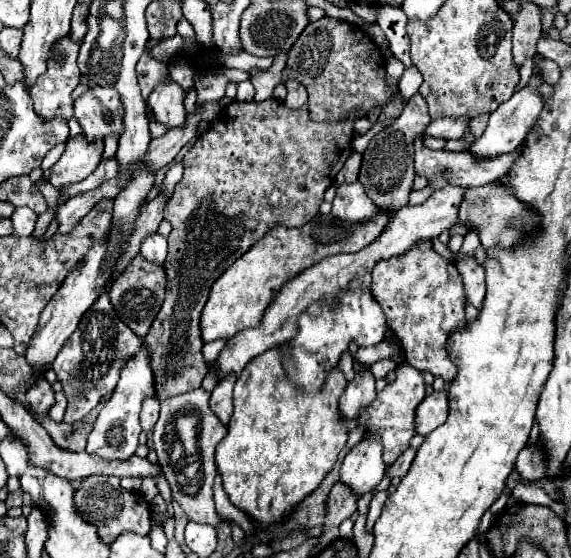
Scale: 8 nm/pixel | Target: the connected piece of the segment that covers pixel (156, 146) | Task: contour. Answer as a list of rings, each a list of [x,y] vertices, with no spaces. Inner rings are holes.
[[[197,109],[195,115],[187,115],[185,129],[169,129],[163,137],[153,139],[147,149],[147,157],[143,161],[147,171],[157,173],[159,169],[167,167],[175,159],[175,155],[181,151],[181,147],[197,135],[199,121],[201,121],[201,109]]]

